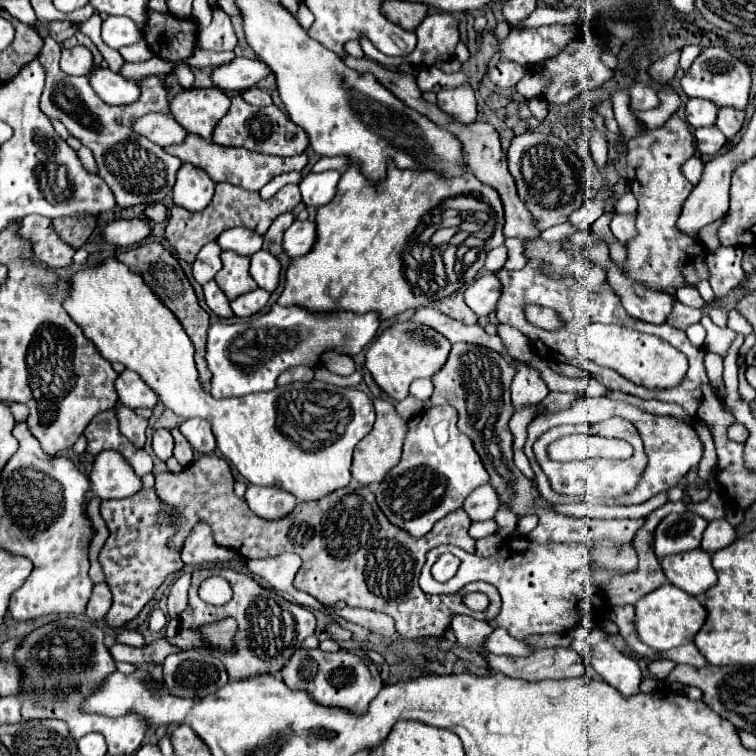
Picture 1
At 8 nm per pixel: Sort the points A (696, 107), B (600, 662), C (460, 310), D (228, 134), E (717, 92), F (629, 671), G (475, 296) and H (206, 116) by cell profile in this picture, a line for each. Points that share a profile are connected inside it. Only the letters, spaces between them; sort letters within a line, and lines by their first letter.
A
B F
C
D
E
G
H

